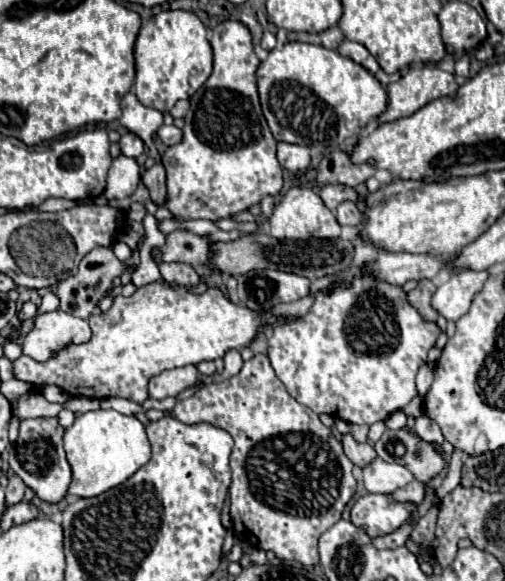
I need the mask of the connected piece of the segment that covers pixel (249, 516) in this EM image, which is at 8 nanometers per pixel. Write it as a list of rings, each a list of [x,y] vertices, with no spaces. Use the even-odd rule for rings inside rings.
[[[254,355],[244,363],[238,375],[222,383],[206,385],[190,399],[178,401],[170,415],[182,423],[206,421],[232,435],[234,449],[230,459],[230,517],[236,537],[252,547],[272,551],[278,559],[316,565],[320,535],[340,519],[346,503],[356,493],[356,479],[352,475],[354,465],[346,459],[342,443],[320,421],[320,417],[288,395],[286,387],[274,373],[270,359],[266,355]]]

